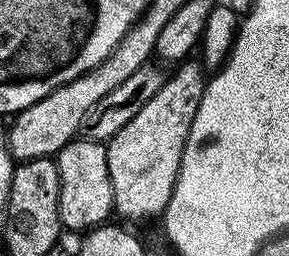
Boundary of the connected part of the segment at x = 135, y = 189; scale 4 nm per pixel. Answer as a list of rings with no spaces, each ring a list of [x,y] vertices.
[[[185,60],[175,67],[176,70],[167,75],[164,83],[152,98],[146,100],[144,106],[134,114],[133,119],[106,142],[108,147],[108,167],[114,188],[114,210],[124,218],[156,218],[163,215],[170,204],[174,184],[178,180],[178,172],[182,164],[182,152],[188,139],[190,128],[194,124],[194,116],[198,112],[198,104],[204,95],[206,70],[199,61]]]

